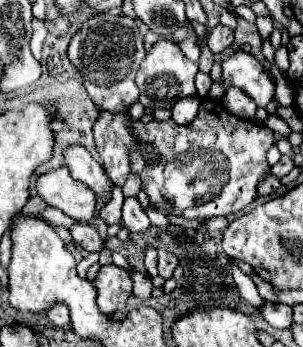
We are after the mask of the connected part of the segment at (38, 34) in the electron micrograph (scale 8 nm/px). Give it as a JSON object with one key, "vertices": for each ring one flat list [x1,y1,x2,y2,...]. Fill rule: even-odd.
{"vertices":[[33,17,33,21,31,21,31,25,33,25,31,53,33,53,35,57,41,57,41,45,43,45,43,41,45,41,45,25,43,25,43,21,39,21,39,19,35,19,35,17]]}

